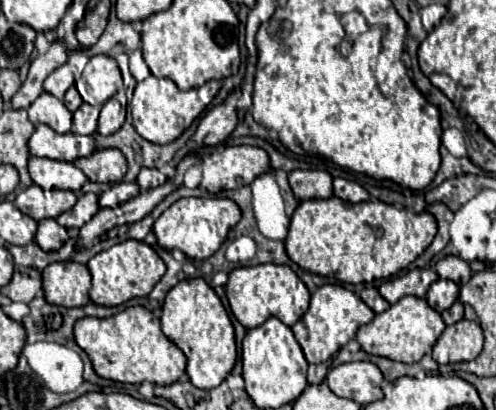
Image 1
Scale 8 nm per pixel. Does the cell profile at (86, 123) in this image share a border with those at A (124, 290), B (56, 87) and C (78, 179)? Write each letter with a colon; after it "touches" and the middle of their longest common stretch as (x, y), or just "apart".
A: apart
B: apart
C: apart

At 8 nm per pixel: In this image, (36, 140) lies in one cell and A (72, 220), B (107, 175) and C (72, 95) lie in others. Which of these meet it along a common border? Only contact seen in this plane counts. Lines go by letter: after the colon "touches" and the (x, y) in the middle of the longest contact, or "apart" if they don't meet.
A: apart
B: touches (85, 156)
C: apart

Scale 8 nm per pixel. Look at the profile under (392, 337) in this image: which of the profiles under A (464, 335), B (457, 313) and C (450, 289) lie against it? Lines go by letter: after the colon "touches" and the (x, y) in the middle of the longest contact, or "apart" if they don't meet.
A: touches (437, 339)
B: touches (443, 320)
C: touches (431, 306)

